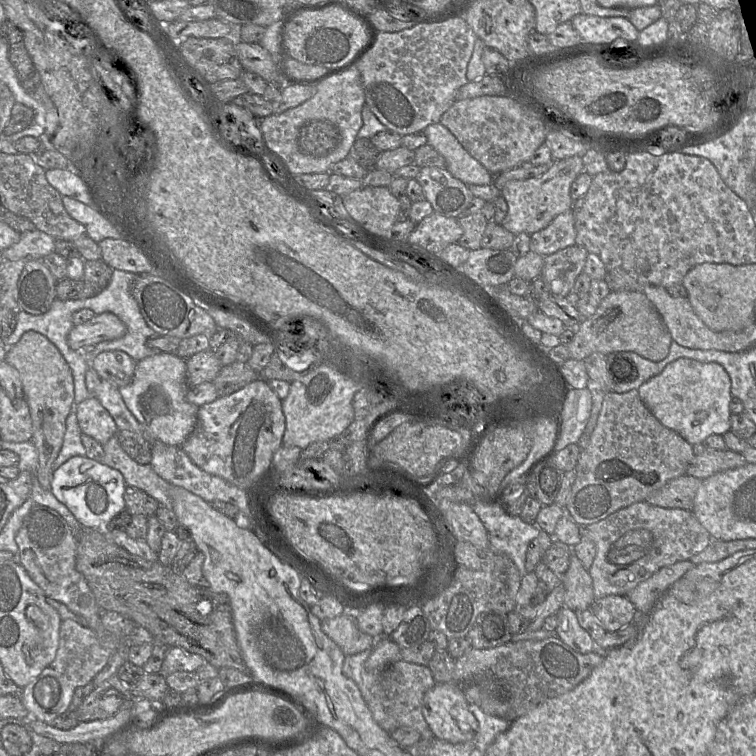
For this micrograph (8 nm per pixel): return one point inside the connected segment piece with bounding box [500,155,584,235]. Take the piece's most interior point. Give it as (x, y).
(533, 203)

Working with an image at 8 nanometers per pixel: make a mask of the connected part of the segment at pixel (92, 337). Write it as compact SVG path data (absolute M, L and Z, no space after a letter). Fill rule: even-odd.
M103 312L80 325L74 325L67 336L67 343L71 349L83 352L84 346L118 339L125 333L125 324L115 314Z

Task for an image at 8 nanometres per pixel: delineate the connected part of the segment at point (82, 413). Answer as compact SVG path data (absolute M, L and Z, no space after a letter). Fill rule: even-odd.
M93 395L78 405L77 420L82 433L102 445L119 431L113 417Z

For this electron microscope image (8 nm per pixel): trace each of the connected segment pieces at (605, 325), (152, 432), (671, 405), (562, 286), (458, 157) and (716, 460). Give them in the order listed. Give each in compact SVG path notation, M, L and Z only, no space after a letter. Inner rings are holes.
M611 291L598 305L594 315L582 318L574 338L567 345L570 358L584 360L594 352L632 351L659 362L665 359L673 339L654 305L641 291Z
M159 353L136 362L131 383L119 387L121 396L149 437L171 446L182 446L197 422L199 407L187 400L186 359L173 353Z
M679 358L669 363L660 374L644 382L638 391L642 402L656 419L665 427L678 433L691 445L703 443L708 436L713 434L723 436L731 429L731 379L719 363L704 363L690 358Z
M577 244L544 257L540 277L549 293L566 297L583 271L588 251Z
M440 123L427 126L423 133L427 144L432 146L446 161L446 169L466 185L487 185L493 175L459 143L456 137Z
M706 448L701 455L694 457L686 474L703 480L716 473L741 467L746 463L741 453L729 449Z

